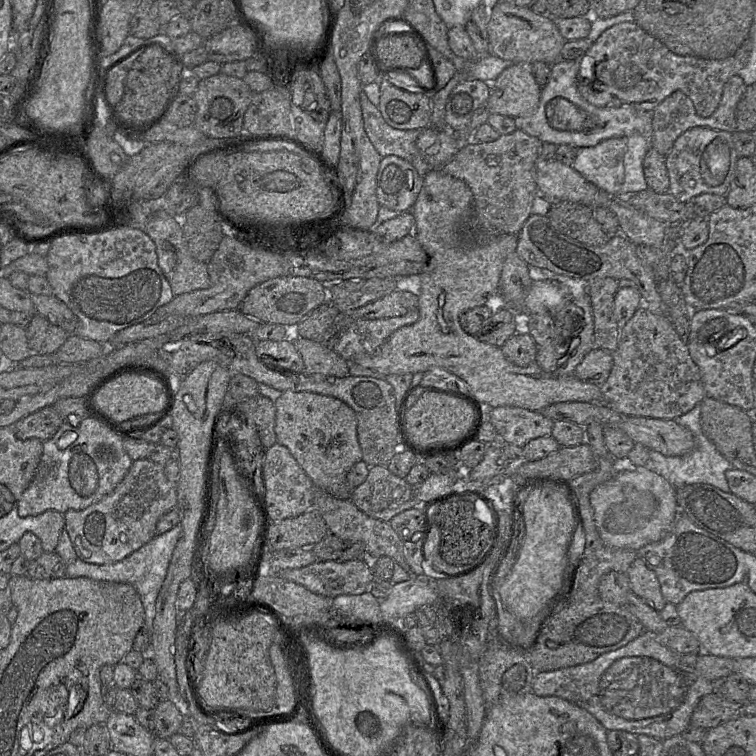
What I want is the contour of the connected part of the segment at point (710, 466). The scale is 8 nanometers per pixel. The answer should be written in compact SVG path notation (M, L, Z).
M698 403L687 413L673 419L677 424L687 428L694 435L695 446L690 452L681 456L664 456L657 451L650 450L649 459L645 468L651 469L662 476L674 488L690 484L705 483L710 484L723 492L730 492L725 478L725 472L732 467L730 463L719 453L714 444L703 434L700 424L700 415L701 403Z

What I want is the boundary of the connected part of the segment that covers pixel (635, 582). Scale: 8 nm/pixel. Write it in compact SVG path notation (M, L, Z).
M637 556L627 571L631 591L656 611L661 611L666 601L656 574L643 559Z

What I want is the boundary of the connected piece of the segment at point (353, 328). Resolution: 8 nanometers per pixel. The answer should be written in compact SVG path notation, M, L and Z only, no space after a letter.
M417 308L401 316L356 320L337 337L334 351L347 361L373 353L397 329L415 323Z

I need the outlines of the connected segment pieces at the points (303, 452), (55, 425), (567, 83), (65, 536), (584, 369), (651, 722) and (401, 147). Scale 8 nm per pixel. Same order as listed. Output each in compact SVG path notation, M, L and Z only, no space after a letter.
M293 390L283 391L274 405L277 442L289 449L317 490L338 499L351 499L353 489L348 484L347 473L362 460L353 409L332 396Z
M47 406L21 418L12 427L21 440L37 438L45 441L57 432L61 423L62 419L55 408Z
M559 60L552 64L536 111L530 116L515 118L517 129L541 142L567 144L574 148L593 147L604 140L632 134L640 134L650 141L653 133L652 112L632 106L597 107L590 104L577 89L577 74L577 60Z
M180 522L172 529L155 535L149 542L125 557L124 559L109 564L93 564L77 558L73 544L67 530L64 528L56 546L55 552L59 555L61 562L66 564L66 577L86 577L93 580L128 583L132 585L140 596L144 609L144 624L147 626L149 642L155 615L155 601L158 592L166 577L167 569L172 557L173 550L181 533Z
M594 347L576 366L573 375L579 380L601 386L613 367L613 352Z
M646 632L591 662L535 672L532 681L532 693L537 696L556 696L585 709L607 731L622 730L661 741L686 730L699 700L712 692L713 681L700 676L694 668L683 665L680 655Z
M363 91L360 93L360 105L364 129L377 152L382 157L395 155L403 158L411 163L421 176L425 176L431 168L416 146L421 130L399 130L391 127Z

